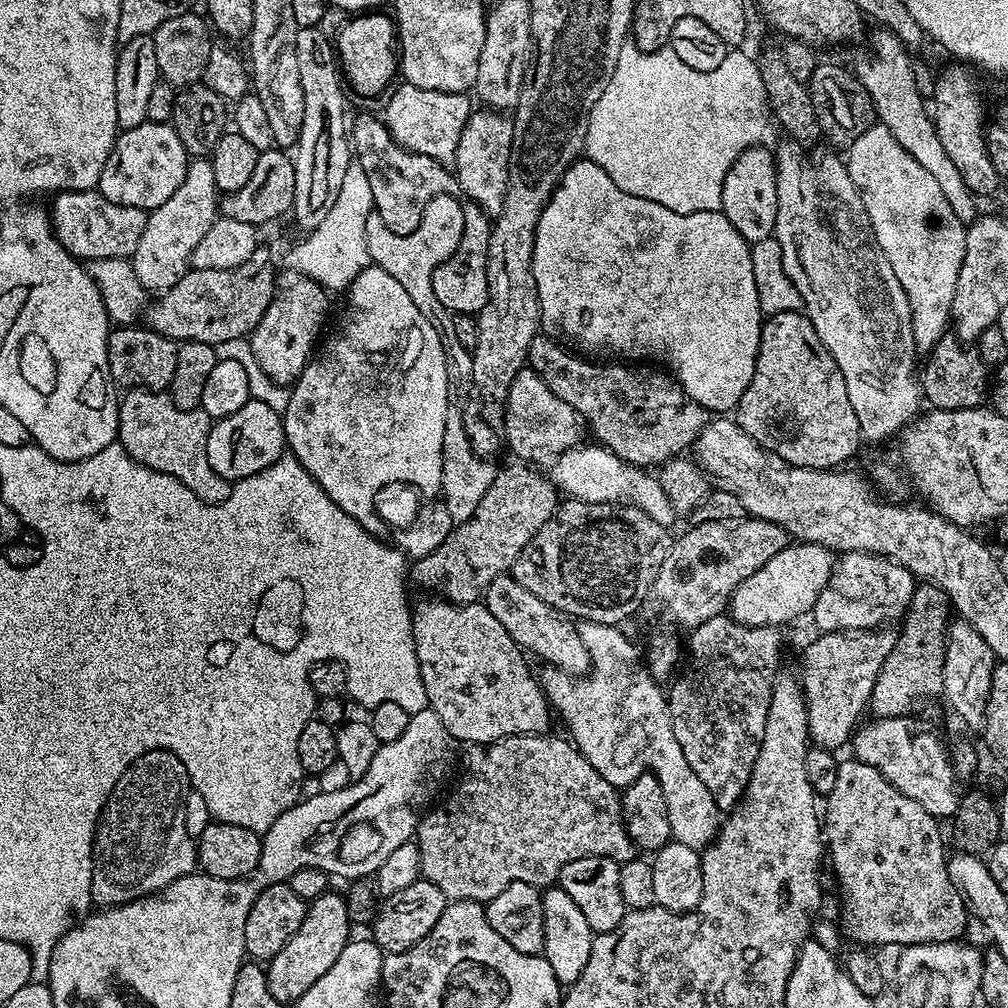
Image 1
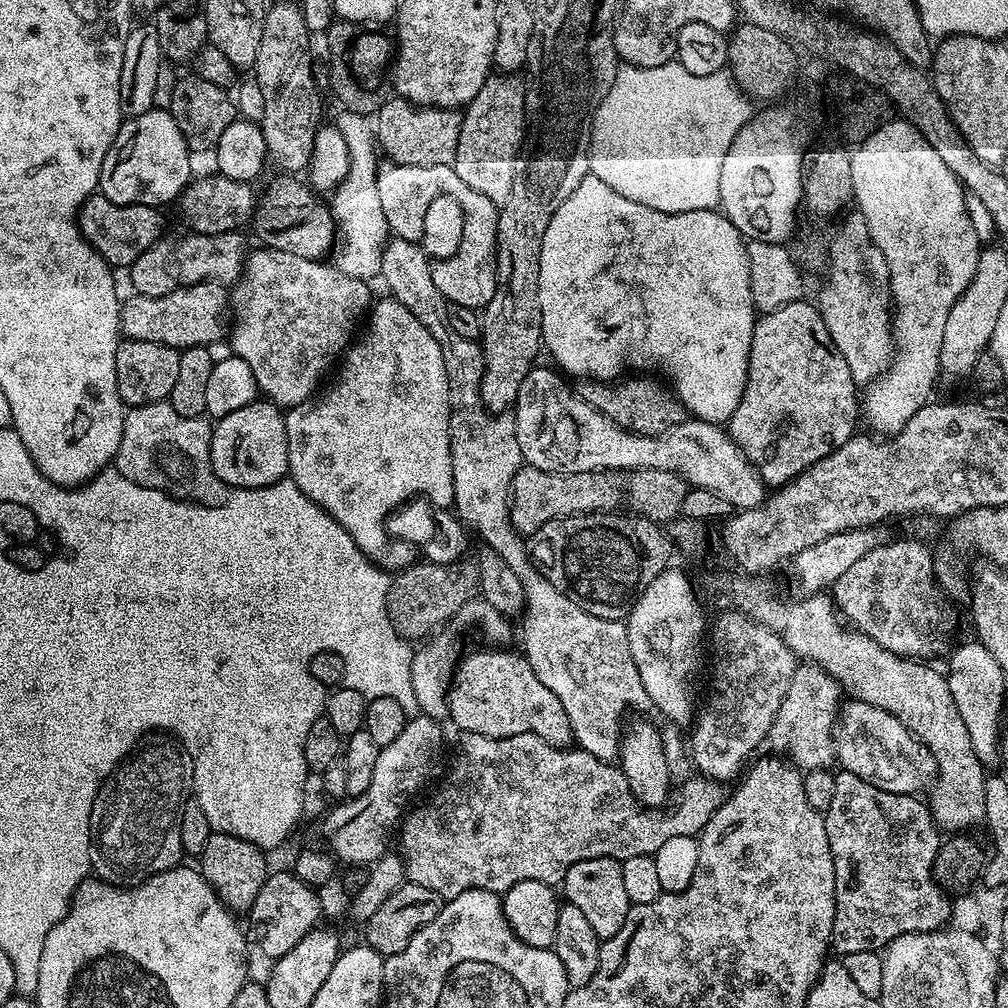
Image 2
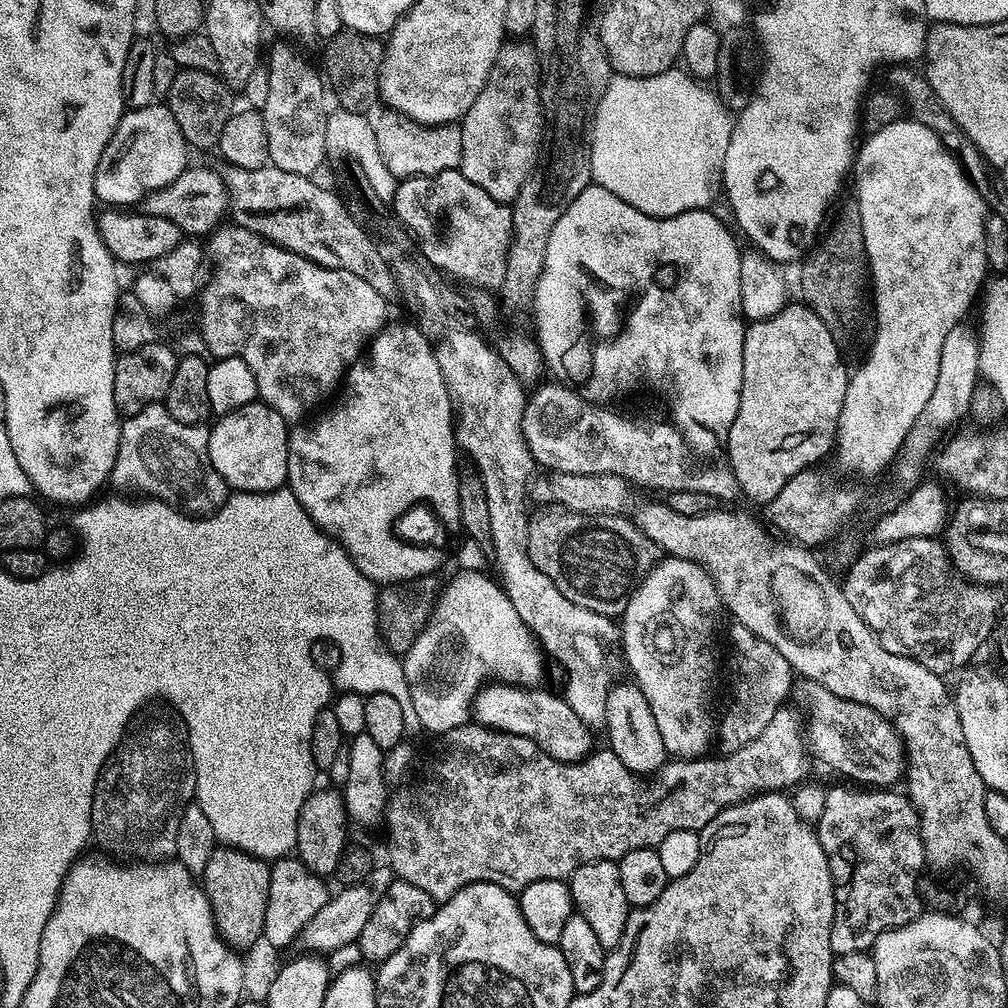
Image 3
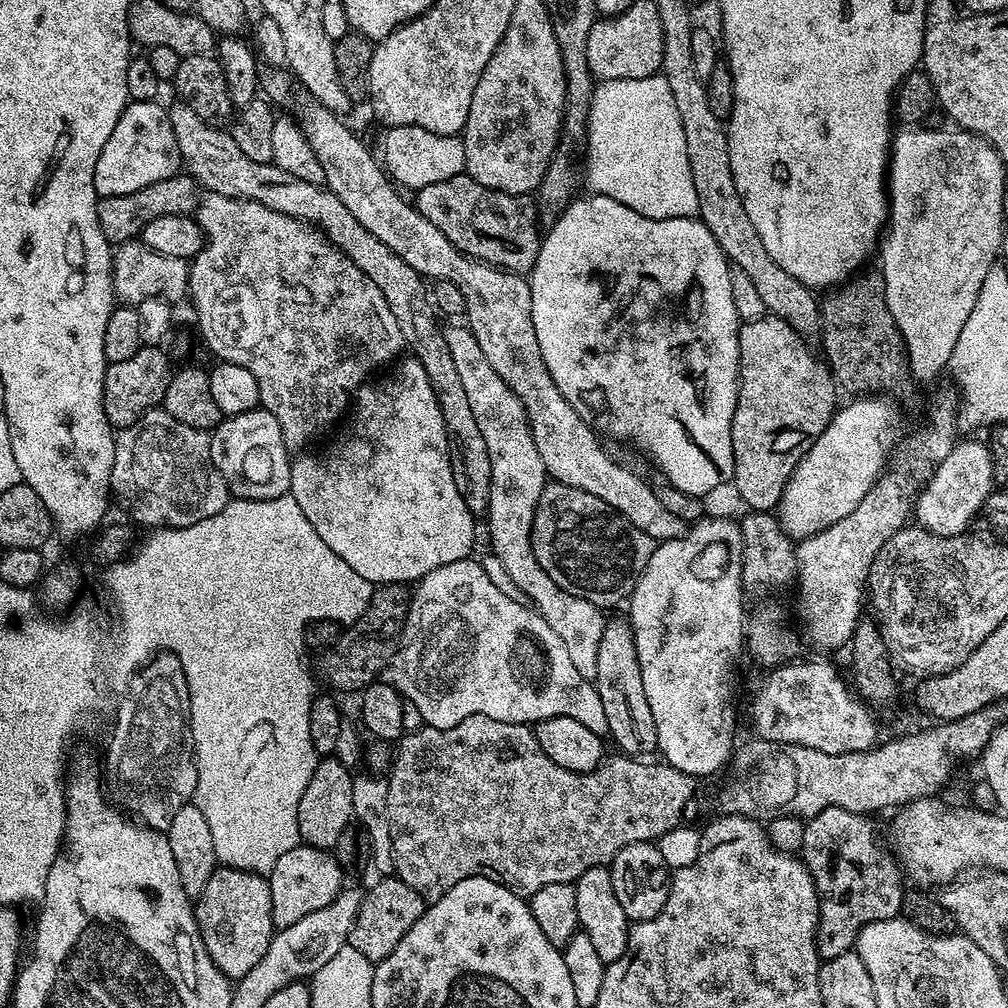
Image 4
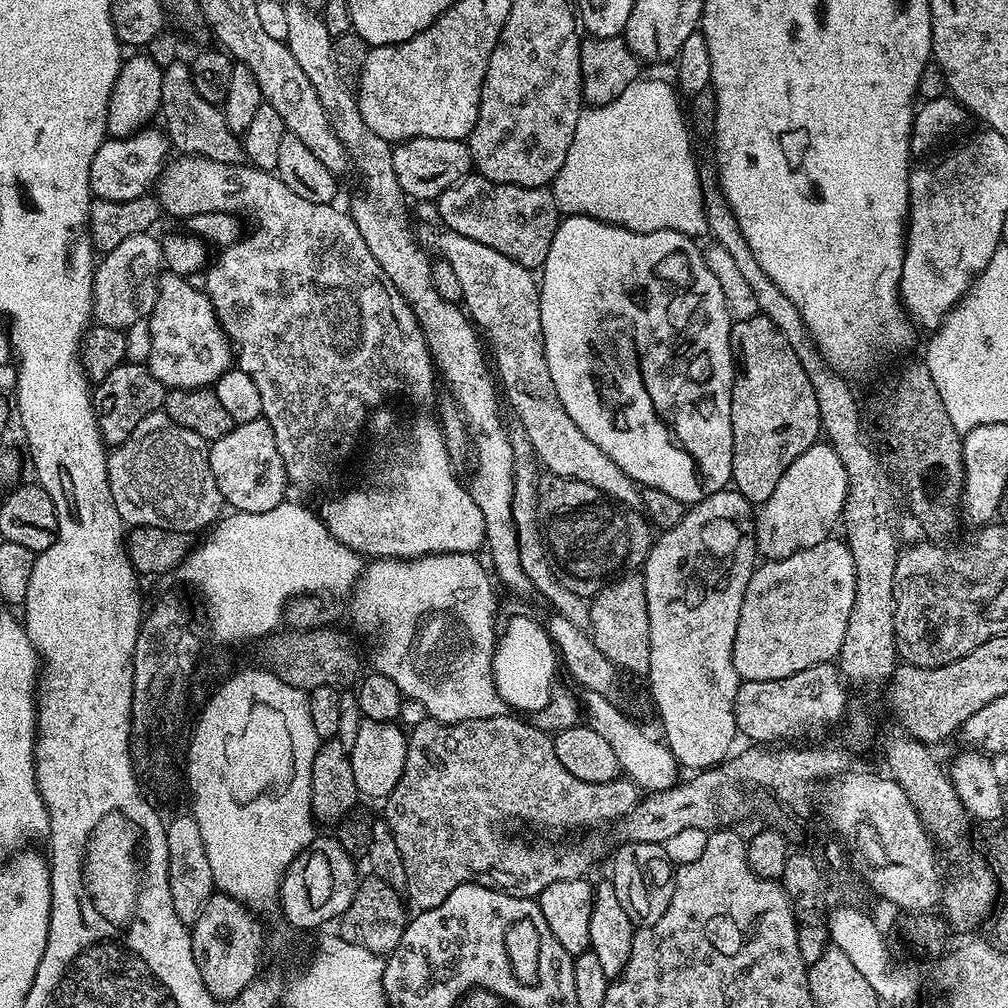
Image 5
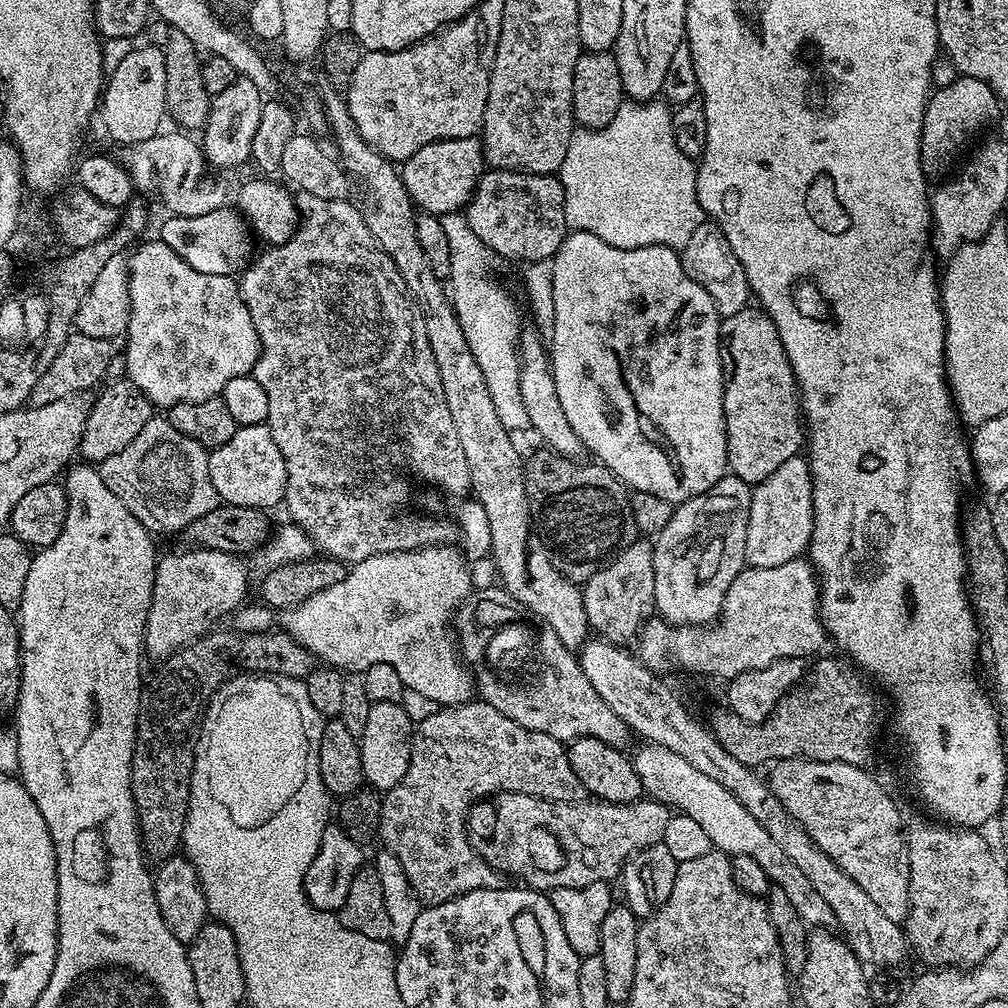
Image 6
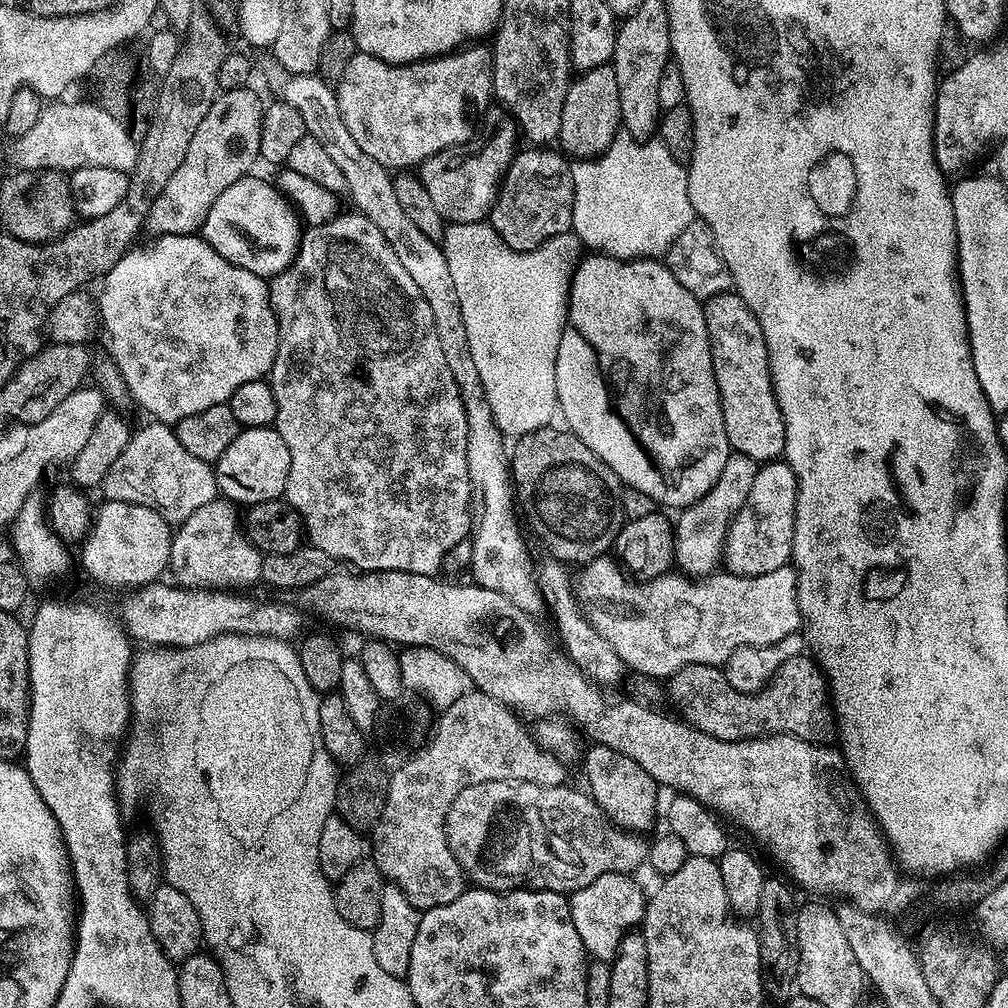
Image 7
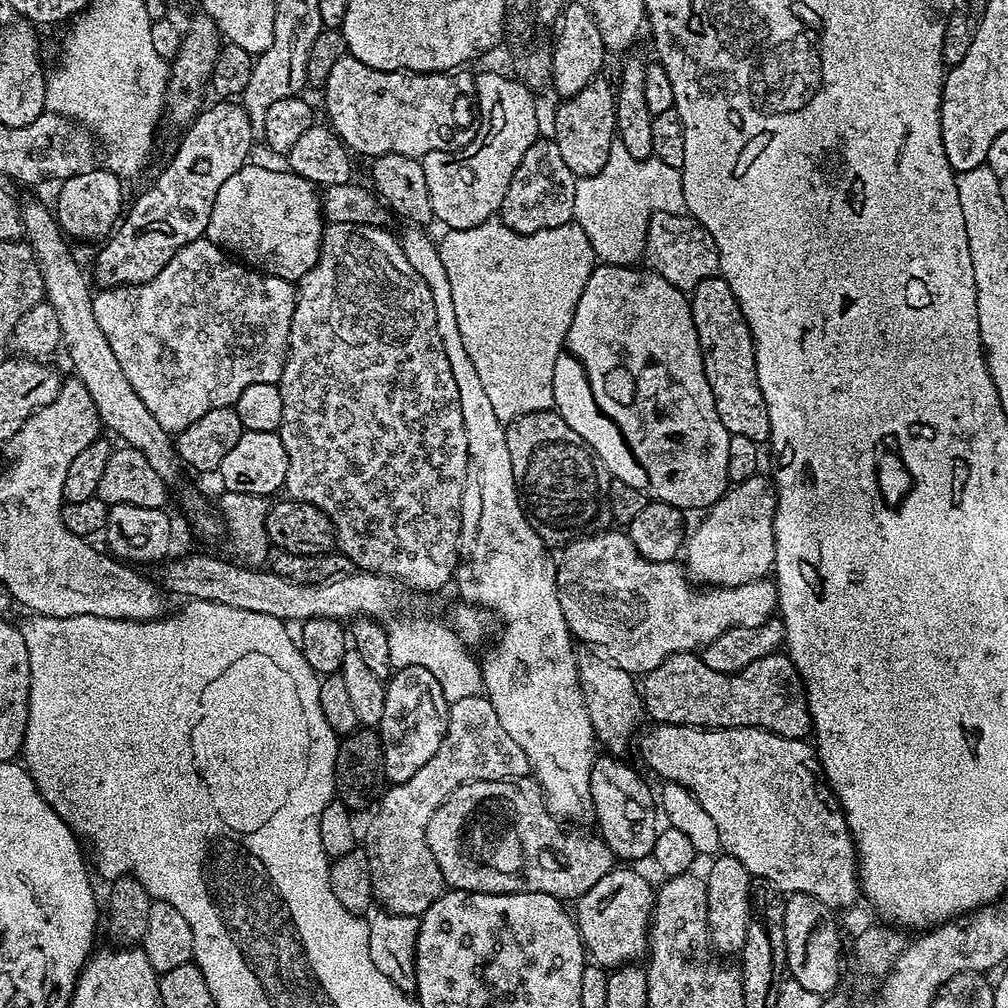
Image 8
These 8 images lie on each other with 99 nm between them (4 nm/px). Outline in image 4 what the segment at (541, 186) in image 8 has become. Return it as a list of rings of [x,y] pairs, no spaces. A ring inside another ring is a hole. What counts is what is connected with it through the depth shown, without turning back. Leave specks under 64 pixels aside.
[[[467,174],[422,186],[415,196],[416,209],[430,218],[430,222],[434,222],[450,242],[454,242],[459,252],[506,272],[531,273],[540,253],[542,225],[537,205],[528,196],[490,190],[474,182],[474,178]]]

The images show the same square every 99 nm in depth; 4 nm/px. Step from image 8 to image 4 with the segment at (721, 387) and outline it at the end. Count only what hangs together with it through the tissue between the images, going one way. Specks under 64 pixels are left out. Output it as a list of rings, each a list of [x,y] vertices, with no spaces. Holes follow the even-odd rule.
[[[765,314],[740,325],[737,408],[732,424],[736,492],[754,512],[772,512],[786,482],[836,413],[838,385],[827,363],[812,357],[804,338],[782,318]]]

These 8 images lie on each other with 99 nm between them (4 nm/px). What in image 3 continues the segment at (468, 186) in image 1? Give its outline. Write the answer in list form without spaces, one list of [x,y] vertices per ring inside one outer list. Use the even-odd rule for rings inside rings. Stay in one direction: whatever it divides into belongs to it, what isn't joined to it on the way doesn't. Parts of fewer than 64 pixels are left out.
[[[527,39],[517,40],[517,44],[508,42],[500,49],[486,86],[482,86],[474,106],[470,106],[460,124],[462,158],[458,171],[503,204],[515,200],[526,178],[536,171],[545,133],[540,105],[540,62],[535,47]]]

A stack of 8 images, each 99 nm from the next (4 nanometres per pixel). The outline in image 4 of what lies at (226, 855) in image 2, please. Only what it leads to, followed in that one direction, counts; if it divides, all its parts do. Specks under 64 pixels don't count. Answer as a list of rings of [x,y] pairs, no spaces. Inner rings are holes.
[[[217,866],[202,894],[195,897],[196,921],[202,942],[223,976],[237,982],[262,960],[272,941],[270,886],[261,873]]]

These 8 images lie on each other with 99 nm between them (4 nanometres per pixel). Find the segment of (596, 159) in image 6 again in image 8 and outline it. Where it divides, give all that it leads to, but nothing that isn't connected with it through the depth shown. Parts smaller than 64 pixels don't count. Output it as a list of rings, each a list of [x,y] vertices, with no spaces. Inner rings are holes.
[[[613,142],[606,166],[593,176],[582,176],[574,190],[574,220],[586,230],[597,261],[632,266],[644,256],[648,222],[655,212],[681,214],[685,211],[684,182],[681,169],[666,166],[655,158],[633,158],[624,145]]]

